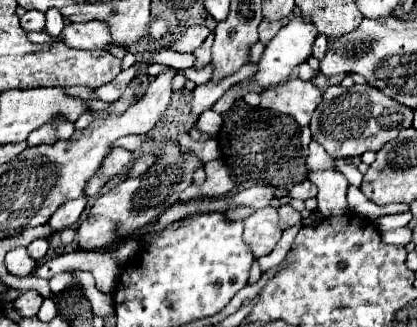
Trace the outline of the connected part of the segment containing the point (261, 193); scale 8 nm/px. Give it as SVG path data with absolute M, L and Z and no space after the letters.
M252 186L252 188L236 192L232 196L232 206L230 208L240 208L240 206L262 208L262 206L268 206L272 198L274 198L274 188L272 186Z

